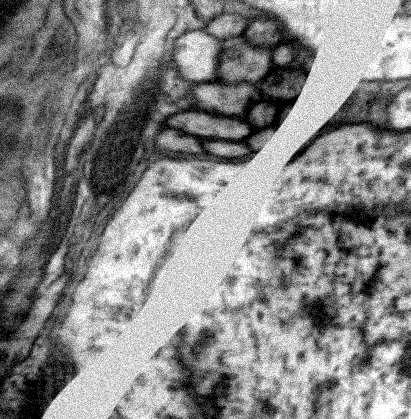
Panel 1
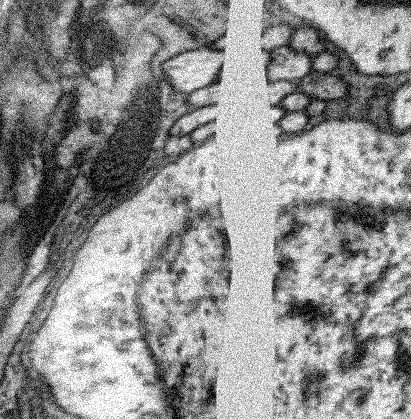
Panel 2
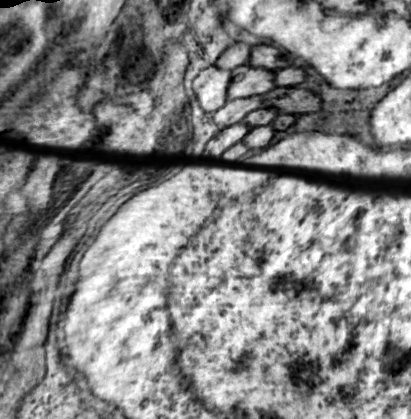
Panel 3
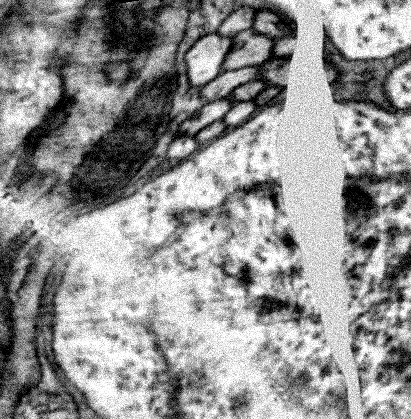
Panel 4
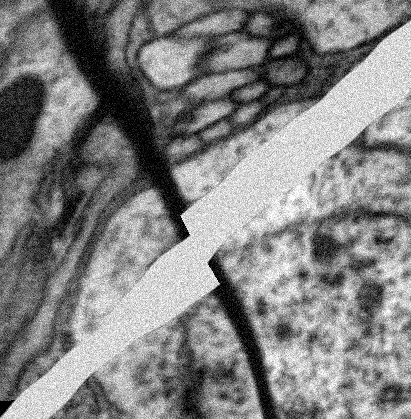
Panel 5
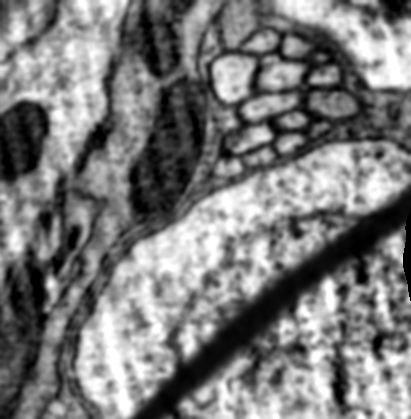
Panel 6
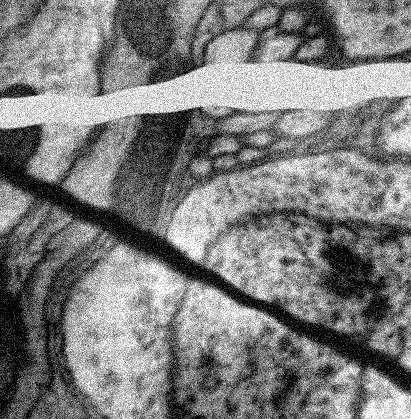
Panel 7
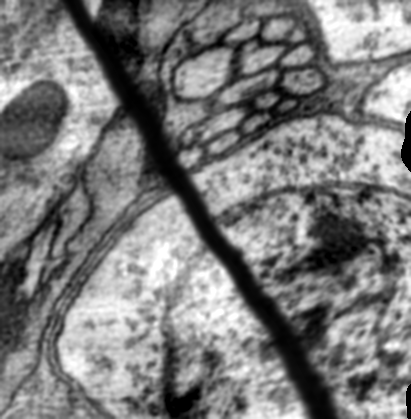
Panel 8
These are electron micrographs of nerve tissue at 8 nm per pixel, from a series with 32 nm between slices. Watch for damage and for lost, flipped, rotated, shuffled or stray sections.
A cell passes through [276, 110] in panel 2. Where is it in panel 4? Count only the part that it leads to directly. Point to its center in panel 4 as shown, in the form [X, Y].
[200, 119]

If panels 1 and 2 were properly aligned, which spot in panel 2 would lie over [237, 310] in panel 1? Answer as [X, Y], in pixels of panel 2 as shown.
[188, 304]

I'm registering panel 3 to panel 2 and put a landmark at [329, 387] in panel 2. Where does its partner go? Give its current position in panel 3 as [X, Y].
[322, 380]

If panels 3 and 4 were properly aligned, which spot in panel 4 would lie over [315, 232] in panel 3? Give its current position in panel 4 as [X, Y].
[292, 263]

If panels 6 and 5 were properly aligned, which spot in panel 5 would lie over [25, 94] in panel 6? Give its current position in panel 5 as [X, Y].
[28, 67]

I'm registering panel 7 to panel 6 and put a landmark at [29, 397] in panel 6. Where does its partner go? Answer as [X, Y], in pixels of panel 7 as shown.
[23, 387]

